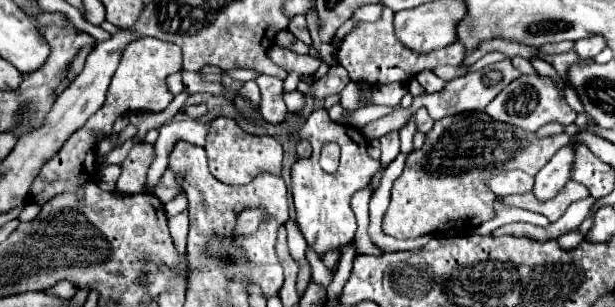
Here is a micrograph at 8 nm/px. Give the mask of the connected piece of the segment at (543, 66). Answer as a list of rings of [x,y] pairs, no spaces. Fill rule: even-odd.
[[[531,57],[529,61],[531,61],[531,65],[533,65],[533,69],[535,69],[537,73],[541,73],[541,75],[553,75],[553,79],[559,81],[559,85],[561,85],[561,89],[563,89],[563,79],[555,73],[555,69],[553,69],[547,61],[543,61],[543,59],[539,59],[539,57]]]

